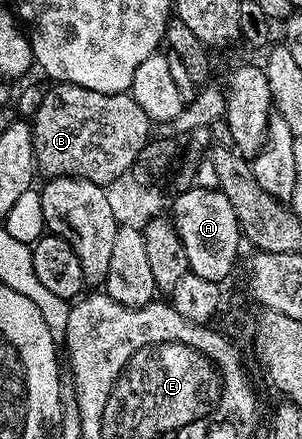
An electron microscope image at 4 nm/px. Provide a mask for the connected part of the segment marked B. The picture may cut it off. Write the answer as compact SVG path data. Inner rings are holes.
M60 82L49 87L44 89L42 102L31 116L37 172L43 174L42 177L74 176L104 186L134 167L136 156L146 151L151 122L133 95L129 92L99 94L99 90Z

